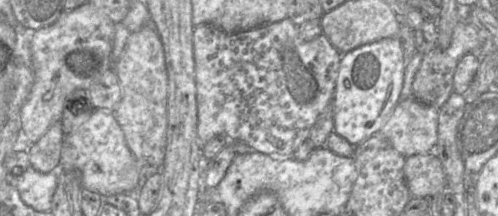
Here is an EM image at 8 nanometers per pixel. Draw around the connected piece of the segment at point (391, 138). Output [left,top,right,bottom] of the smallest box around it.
[378,97,439,158]

